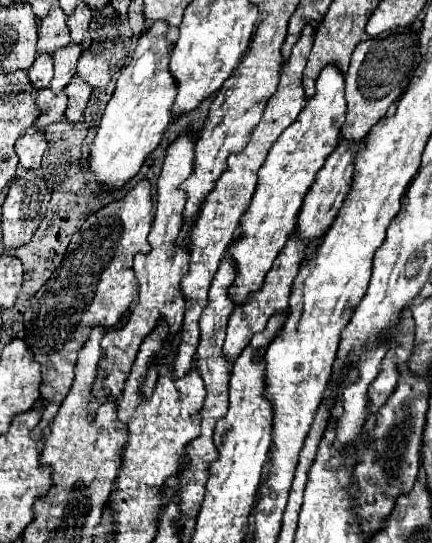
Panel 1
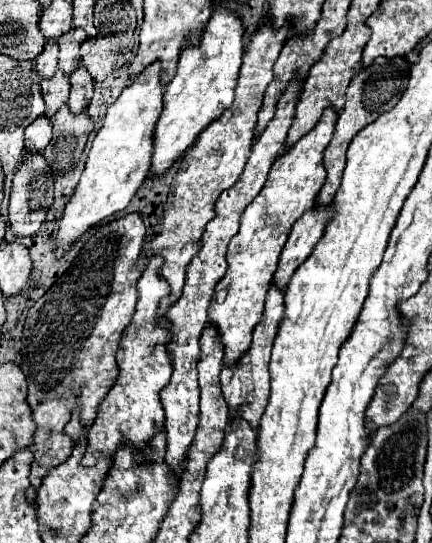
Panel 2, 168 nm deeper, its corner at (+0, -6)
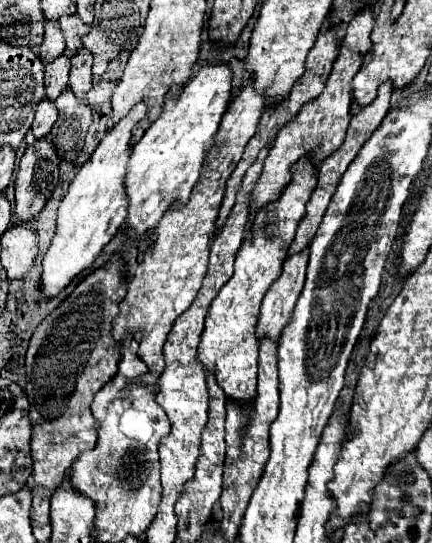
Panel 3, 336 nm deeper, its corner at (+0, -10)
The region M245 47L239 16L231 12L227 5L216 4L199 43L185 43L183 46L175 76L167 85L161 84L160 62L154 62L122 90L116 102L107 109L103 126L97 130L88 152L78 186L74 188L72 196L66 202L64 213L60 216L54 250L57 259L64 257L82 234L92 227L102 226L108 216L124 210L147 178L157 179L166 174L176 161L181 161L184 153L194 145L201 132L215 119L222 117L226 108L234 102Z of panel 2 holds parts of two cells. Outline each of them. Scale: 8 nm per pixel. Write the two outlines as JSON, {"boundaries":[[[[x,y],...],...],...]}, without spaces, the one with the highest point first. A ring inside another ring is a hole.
{"boundaries":[[[[216,4],[199,43],[185,43],[175,76],[164,86],[163,110],[154,127],[153,154],[147,178],[161,178],[176,161],[181,161],[201,132],[222,117],[234,102],[245,47],[239,16],[227,5]]],[[[154,62],[124,88],[106,112],[103,126],[96,133],[88,152],[86,166],[78,186],[66,202],[59,219],[55,257],[61,259],[74,243],[92,227],[104,224],[108,216],[124,210],[148,177],[153,154],[154,127],[163,110],[164,85],[160,80],[161,64]]]]}

